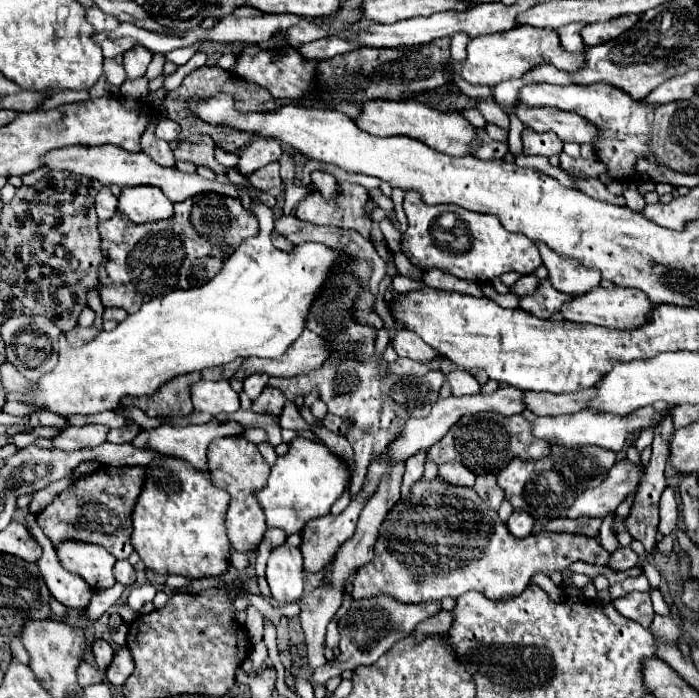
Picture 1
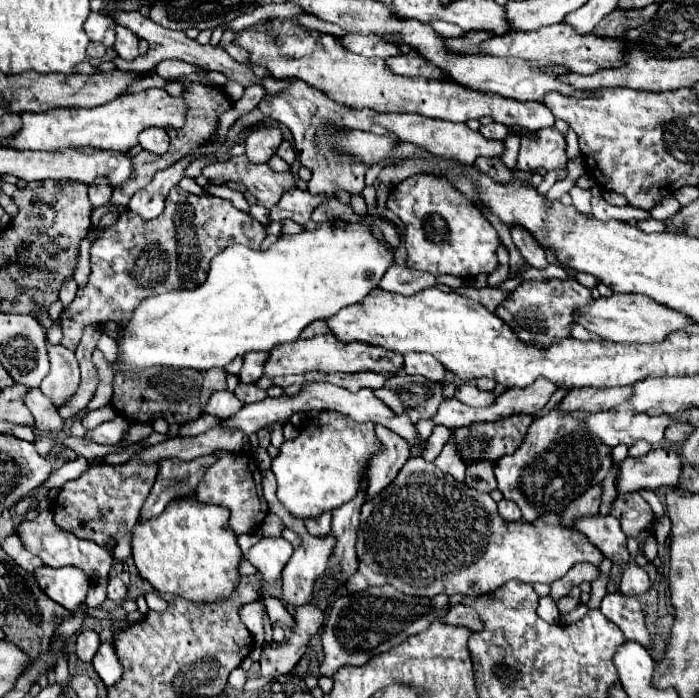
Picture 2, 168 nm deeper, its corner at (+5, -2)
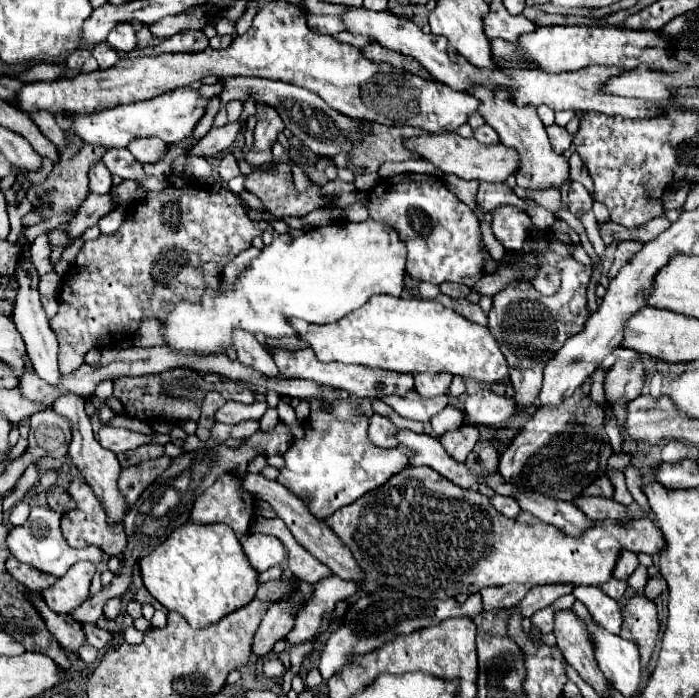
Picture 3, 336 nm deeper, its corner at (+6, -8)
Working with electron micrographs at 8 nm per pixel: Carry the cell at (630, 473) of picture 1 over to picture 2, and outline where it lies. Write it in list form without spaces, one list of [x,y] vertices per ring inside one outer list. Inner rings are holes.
[[[654,449],[644,457],[626,457],[620,463],[618,493],[638,489],[658,489],[664,485],[676,487],[682,475],[680,455],[668,449]]]

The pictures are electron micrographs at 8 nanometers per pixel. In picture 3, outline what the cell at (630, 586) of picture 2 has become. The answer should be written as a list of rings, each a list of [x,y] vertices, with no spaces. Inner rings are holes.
[[[657,575],[657,577],[651,577],[649,581],[647,581],[647,585],[645,585],[645,597],[647,599],[657,599],[657,595],[661,595],[663,591],[665,591],[665,587],[667,587],[667,583],[665,583],[665,579],[661,577],[661,575]]]

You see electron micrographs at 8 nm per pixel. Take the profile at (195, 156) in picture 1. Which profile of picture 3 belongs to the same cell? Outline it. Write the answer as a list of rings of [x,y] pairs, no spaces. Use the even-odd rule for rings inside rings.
[[[287,163],[274,165],[271,171],[253,169],[245,175],[245,189],[261,199],[265,209],[275,217],[285,215],[307,215],[313,209],[323,207],[325,197],[319,193],[317,187],[299,193],[293,185],[291,167]]]

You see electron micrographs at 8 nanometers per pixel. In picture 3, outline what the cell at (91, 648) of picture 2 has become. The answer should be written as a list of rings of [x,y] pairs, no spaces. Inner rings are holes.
[[[31,593],[33,603],[37,603],[37,607],[41,607],[41,615],[45,615],[45,623],[49,623],[49,631],[53,631],[55,639],[59,641],[59,645],[71,653],[79,653],[81,645],[85,645],[85,633],[81,629],[81,625],[77,621],[73,621],[69,615],[57,615],[55,611],[51,611],[39,593]]]

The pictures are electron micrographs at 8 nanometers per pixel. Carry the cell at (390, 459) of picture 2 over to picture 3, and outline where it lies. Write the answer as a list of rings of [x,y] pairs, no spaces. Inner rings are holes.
[[[373,415],[373,419],[369,421],[369,439],[371,439],[371,443],[375,443],[383,449],[391,449],[391,447],[399,445],[395,439],[395,431],[397,431],[397,427],[387,417]]]

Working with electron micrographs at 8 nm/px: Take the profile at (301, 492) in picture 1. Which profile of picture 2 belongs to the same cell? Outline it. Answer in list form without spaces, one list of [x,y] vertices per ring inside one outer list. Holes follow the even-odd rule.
[[[320,411],[320,415],[322,421],[318,421],[318,425],[306,421],[296,439],[284,441],[284,445],[280,447],[280,455],[272,461],[272,471],[278,481],[278,499],[294,517],[300,519],[318,517],[324,511],[332,511],[358,495],[358,489],[362,489],[362,465],[370,465],[370,457],[382,451],[382,445],[376,443],[374,423],[356,423],[350,417],[334,411]]]

